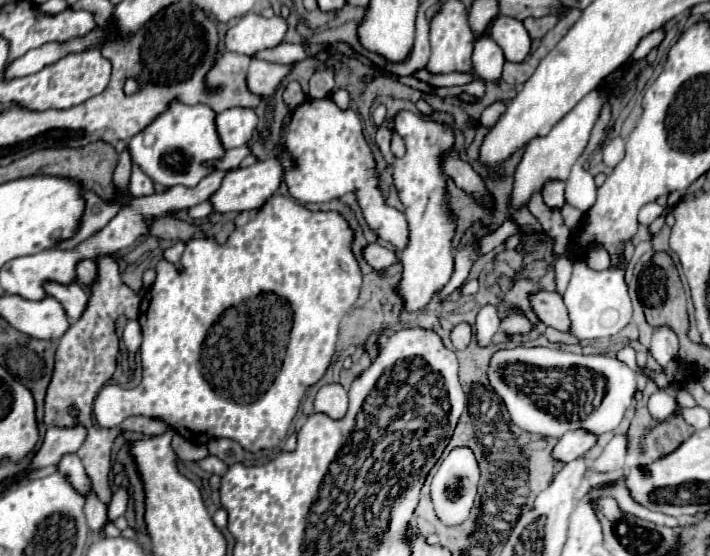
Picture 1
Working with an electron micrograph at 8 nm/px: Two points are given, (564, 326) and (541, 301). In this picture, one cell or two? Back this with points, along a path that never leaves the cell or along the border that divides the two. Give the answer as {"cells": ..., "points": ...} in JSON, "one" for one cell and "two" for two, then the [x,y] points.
{"cells":"one","points":[[547,316]]}

